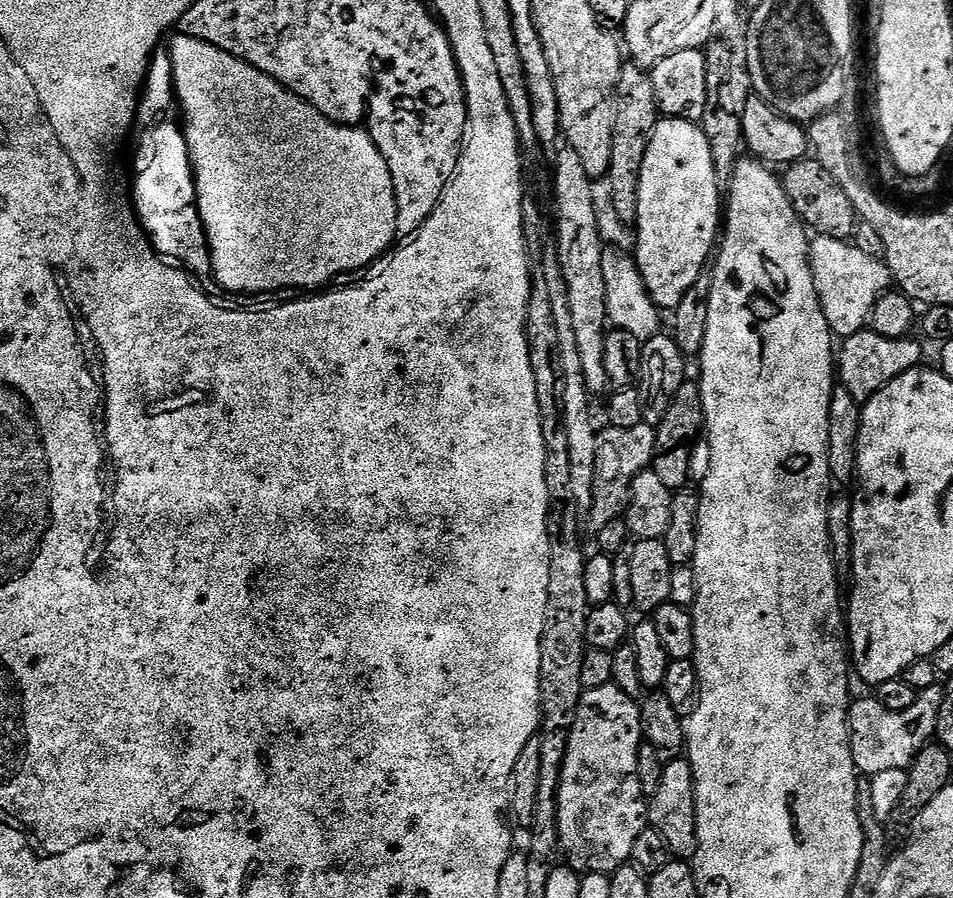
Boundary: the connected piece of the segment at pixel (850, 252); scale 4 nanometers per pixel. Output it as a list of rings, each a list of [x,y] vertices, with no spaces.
[[[816,236],[811,241],[810,263],[816,293],[826,314],[826,322],[832,328],[833,337],[843,338],[865,331],[878,298],[889,291],[893,283],[888,265],[883,259],[862,254],[855,243],[835,240],[829,236]]]

